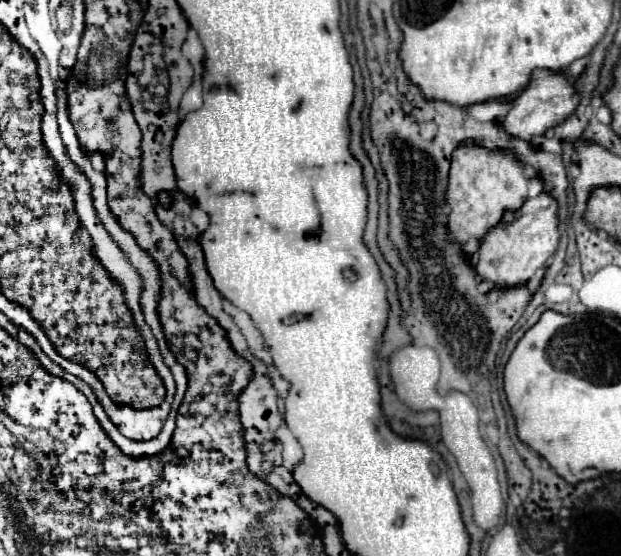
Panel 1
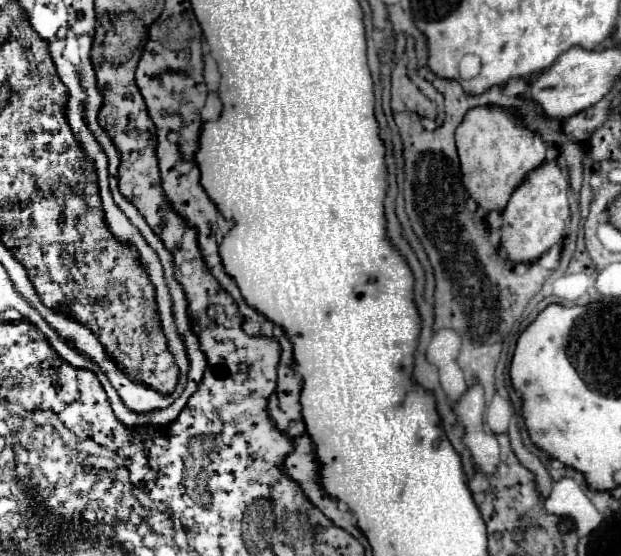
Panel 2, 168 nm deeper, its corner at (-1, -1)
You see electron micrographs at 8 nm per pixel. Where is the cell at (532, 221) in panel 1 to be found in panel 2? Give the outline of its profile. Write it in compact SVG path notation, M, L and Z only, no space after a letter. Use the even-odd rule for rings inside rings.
M543 162L531 170L525 180L511 194L503 210L501 226L501 244L507 250L509 260L529 262L543 256L551 246L555 246L569 222L569 178L557 166L557 162Z

